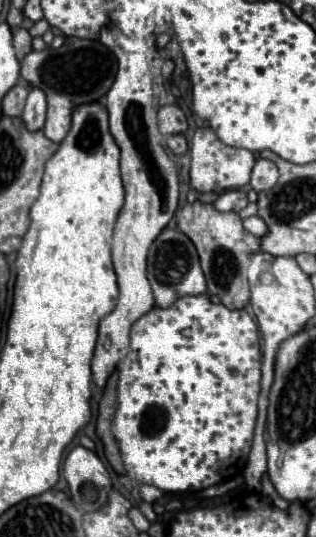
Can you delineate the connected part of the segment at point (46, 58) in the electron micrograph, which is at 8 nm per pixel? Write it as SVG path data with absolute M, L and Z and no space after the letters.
M70 37L60 49L44 49L32 51L22 61L22 79L30 81L32 87L40 87L48 97L48 117L44 123L44 135L54 143L60 143L70 131L70 115L74 107L82 103L102 101L106 91L112 87L112 81L118 71L116 55L92 39Z

